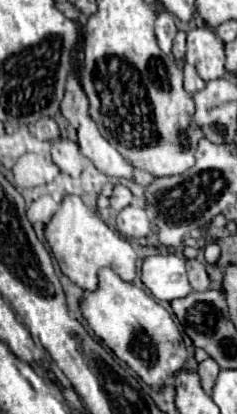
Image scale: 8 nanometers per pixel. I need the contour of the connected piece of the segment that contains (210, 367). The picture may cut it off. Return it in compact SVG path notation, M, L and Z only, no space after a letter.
M205 359L203 363L199 363L199 379L201 379L201 387L205 389L207 395L211 395L211 389L217 381L217 375L219 375L219 365L213 361L213 359Z

